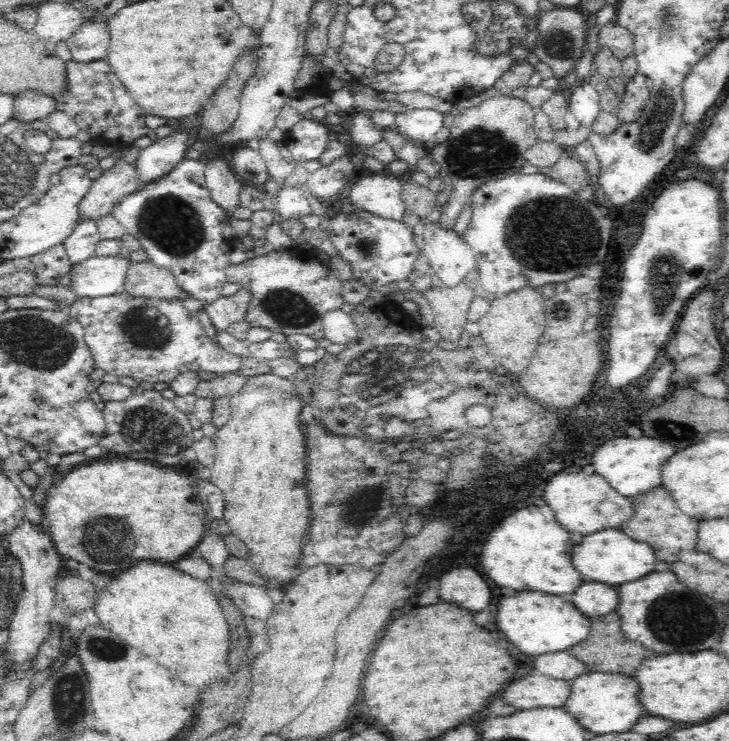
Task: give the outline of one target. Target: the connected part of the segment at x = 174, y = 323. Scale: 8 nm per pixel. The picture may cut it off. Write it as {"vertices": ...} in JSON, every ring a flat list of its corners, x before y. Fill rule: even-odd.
{"vertices":[[124,291,112,296,78,298,67,311,83,326,84,338,94,357,95,368,102,368,117,377,132,376,141,382,169,384,183,372,215,372,220,376,238,371,241,365,238,355,207,338,201,320,194,312,189,312,180,299,143,299]]}

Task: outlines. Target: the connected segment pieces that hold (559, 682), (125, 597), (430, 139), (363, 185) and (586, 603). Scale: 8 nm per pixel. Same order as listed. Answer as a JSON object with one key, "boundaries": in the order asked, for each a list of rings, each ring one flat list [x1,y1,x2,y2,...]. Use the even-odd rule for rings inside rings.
{"boundaries":[[[530,674,508,684,502,692,502,698,517,711,544,707,560,708,570,696,570,683,569,680]],[[150,560,138,562,128,570,111,575,111,583,100,591,96,590,94,610,100,624,106,629,126,638,134,648,144,654,154,654,164,668,170,668,186,686,204,688,214,680,224,680,230,672,228,666,228,646,230,646,230,629,224,611,220,607,216,594,205,580,200,580,178,570,169,563]],[[408,109,405,113,396,113,395,127,408,140,424,142,429,149,436,146,434,136,444,126,444,116,438,110]],[[383,172,361,177,349,185,345,193,358,211,402,221,407,212,401,196,402,188,396,175]],[[583,582,572,592,574,606,590,619,614,613,618,606,618,591,612,585]]]}

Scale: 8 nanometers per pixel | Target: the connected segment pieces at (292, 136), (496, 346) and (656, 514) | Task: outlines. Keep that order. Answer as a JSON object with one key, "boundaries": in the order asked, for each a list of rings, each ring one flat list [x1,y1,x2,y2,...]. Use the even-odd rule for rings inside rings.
{"boundaries":[[[307,114,294,124,292,130,285,132,282,144,292,153,292,160,304,164,307,160,320,158,328,146,328,132,326,124]],[[526,286,518,288,516,292,508,292,504,296,497,296,490,301,490,308,484,316,480,317,479,336,495,358,496,364,503,366,507,374,516,379,528,366,538,348,538,340,544,334,547,314,544,312,544,297,540,287]],[[654,488,632,497,631,500,634,505,634,516,630,516,630,520,622,526,622,532,626,532,626,535,638,542,652,546,660,562,674,562,678,560,679,552,695,550,699,520,683,513,670,492,666,492,666,488]]]}

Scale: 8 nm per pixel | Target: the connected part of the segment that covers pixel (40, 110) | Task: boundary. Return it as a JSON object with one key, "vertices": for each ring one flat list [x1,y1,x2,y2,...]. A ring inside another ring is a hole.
{"vertices":[[28,89,15,95,13,118,22,122,43,120,57,108,57,99,46,96,40,90]]}

